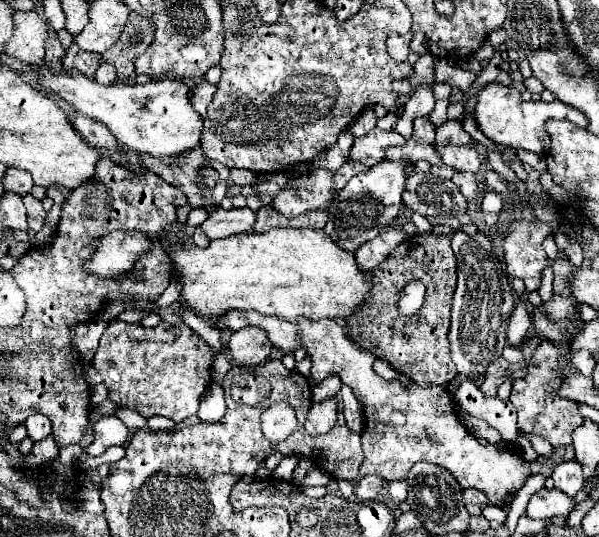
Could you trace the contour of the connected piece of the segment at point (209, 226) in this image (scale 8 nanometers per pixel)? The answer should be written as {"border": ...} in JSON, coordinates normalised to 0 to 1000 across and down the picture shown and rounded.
{"border":[[[359,387],[346,402],[346,410],[336,417],[336,425],[349,447],[359,447],[359,443],[386,439],[386,436],[419,432],[422,413],[426,413],[426,395],[419,395],[416,387],[399,387],[399,391]]]}

